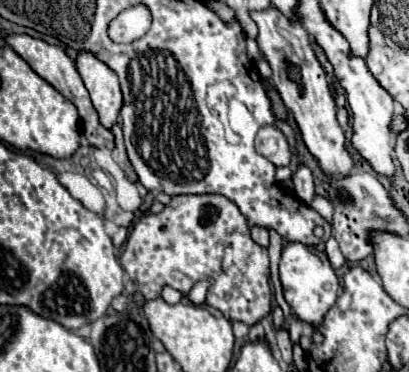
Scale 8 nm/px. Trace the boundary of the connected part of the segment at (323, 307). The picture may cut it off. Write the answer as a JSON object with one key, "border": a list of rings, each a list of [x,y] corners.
{"border":[[[285,243],[279,263],[279,277],[283,283],[283,293],[287,303],[291,305],[293,313],[307,321],[309,325],[319,325],[323,315],[333,307],[337,301],[339,291],[339,279],[335,275],[335,269],[331,267],[329,259],[321,255],[317,249],[311,249],[303,243]]]}

